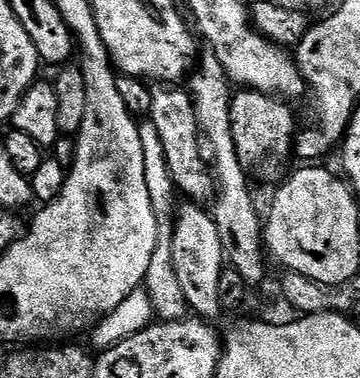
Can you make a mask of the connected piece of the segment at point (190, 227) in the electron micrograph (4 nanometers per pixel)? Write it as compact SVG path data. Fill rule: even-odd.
M185 203L176 210L173 222L173 262L177 271L179 285L183 287L186 306L193 309L198 318L211 319L213 301L221 299L221 270L223 250L219 231L212 216L205 213L200 204Z

